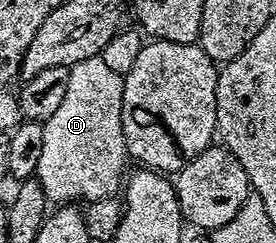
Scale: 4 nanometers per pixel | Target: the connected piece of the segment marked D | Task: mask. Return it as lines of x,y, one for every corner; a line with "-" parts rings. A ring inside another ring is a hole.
101,56
85,59
70,68
67,93
52,118
43,123
43,153
34,175
49,203
72,204
78,202
74,200
86,200
91,204
96,200
111,199
114,192
121,189
129,161
122,122
123,82
124,78
109,69

